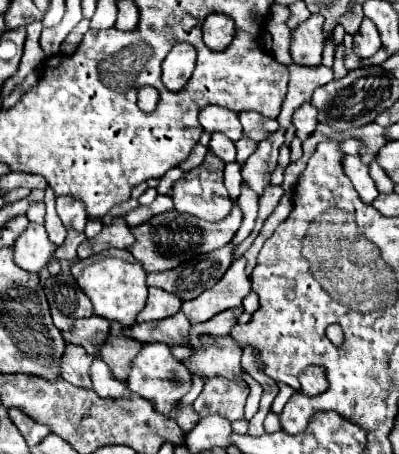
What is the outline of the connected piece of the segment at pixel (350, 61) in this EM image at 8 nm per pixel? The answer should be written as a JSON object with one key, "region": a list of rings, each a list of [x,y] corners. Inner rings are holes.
{"region":[[[344,36],[344,46],[346,46],[346,50],[344,50],[344,66],[346,66],[346,70],[354,70],[354,68],[360,68],[362,66],[362,58],[358,58],[356,54],[354,54],[354,50],[352,50],[352,36]]]}

